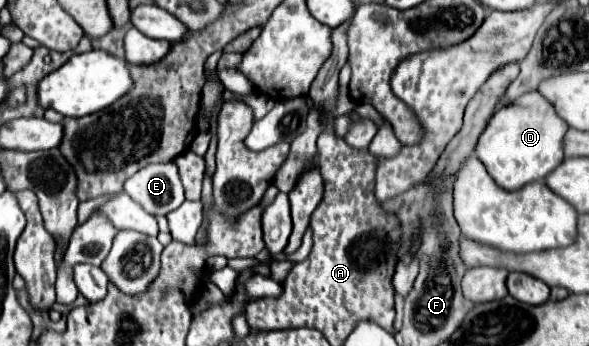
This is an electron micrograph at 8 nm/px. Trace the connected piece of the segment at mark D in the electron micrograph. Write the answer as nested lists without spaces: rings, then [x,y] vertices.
[[[527,92],[513,104],[497,110],[477,142],[477,156],[489,176],[505,190],[519,190],[531,182],[545,180],[565,158],[563,140],[569,124],[559,118],[555,106],[539,92]]]

